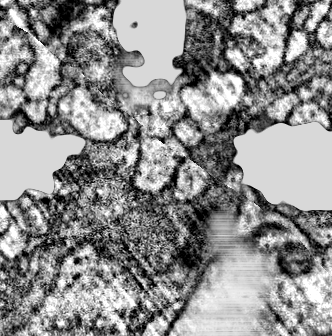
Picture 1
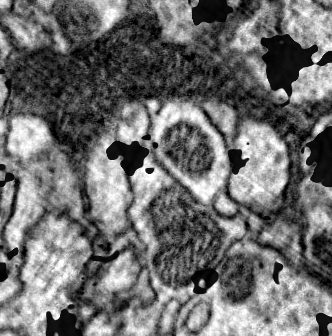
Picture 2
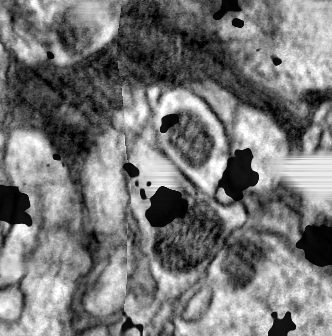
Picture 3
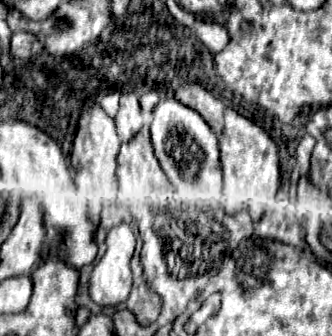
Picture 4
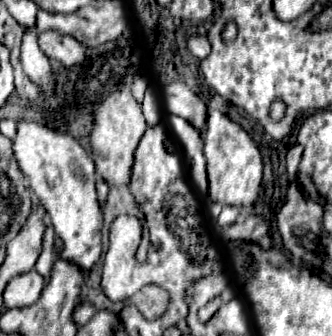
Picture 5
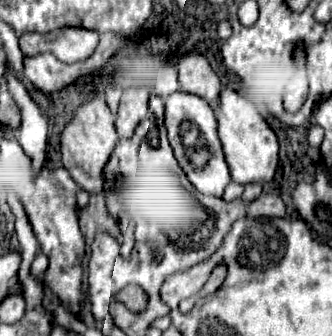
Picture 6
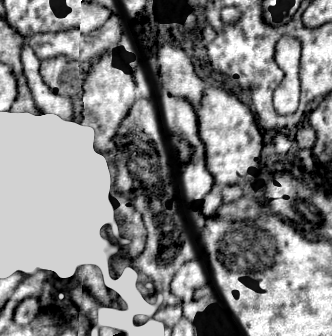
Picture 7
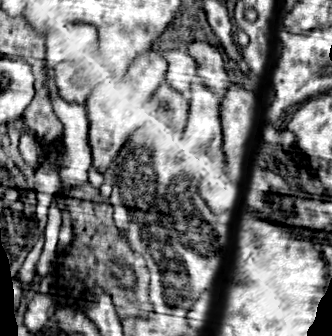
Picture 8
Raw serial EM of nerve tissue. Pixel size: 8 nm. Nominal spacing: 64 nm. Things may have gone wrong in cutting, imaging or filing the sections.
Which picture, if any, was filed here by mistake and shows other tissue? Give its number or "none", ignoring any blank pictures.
1

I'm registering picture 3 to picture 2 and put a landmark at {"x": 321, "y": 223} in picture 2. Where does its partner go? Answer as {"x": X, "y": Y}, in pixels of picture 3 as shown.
{"x": 321, "y": 211}

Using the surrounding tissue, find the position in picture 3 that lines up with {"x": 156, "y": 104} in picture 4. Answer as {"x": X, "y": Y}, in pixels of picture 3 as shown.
{"x": 162, "y": 92}

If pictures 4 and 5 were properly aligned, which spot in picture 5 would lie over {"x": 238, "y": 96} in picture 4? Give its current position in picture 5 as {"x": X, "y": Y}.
{"x": 229, "y": 102}

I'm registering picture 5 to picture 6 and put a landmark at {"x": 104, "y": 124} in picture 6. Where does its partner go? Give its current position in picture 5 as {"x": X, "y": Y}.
{"x": 129, "y": 104}

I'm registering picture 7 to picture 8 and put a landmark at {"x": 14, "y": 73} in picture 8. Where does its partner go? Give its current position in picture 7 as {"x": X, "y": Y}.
{"x": 1, "y": 74}

